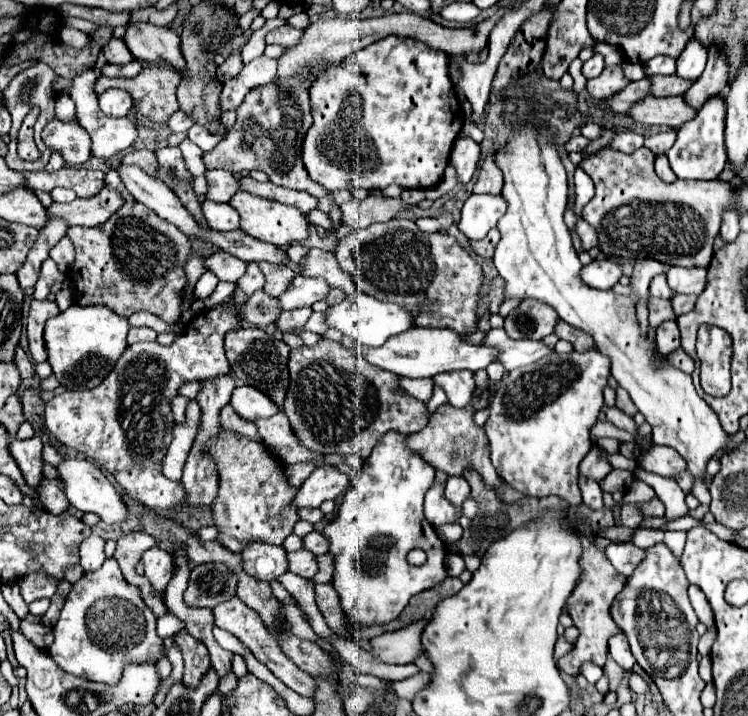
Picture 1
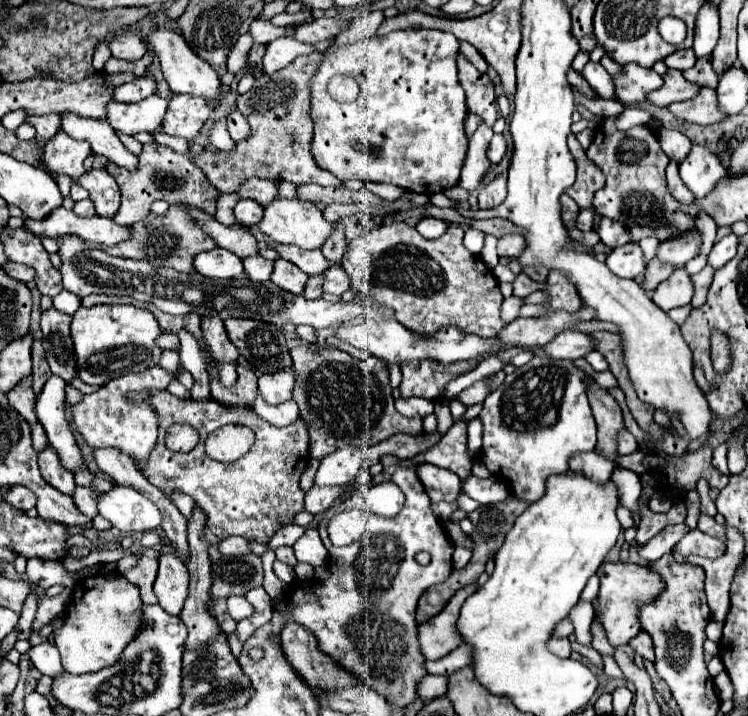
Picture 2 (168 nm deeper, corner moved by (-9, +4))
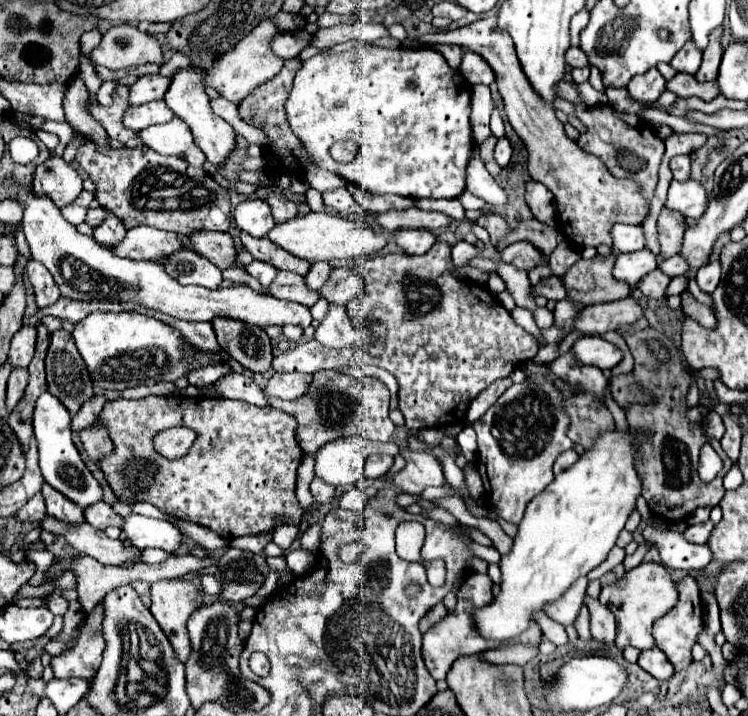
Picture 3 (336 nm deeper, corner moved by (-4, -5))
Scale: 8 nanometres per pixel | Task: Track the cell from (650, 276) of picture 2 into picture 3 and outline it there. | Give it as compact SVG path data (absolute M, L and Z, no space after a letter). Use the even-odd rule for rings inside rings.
M674 256L674 258L658 258L658 270L662 270L666 276L674 278L678 274L686 274L688 264L684 262L682 256Z

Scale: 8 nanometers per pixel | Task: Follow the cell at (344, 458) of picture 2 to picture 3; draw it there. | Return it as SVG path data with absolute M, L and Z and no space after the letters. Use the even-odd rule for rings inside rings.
M352 436L328 442L316 454L316 476L330 486L350 486L362 478L368 454L398 454L396 444L378 444L366 436Z

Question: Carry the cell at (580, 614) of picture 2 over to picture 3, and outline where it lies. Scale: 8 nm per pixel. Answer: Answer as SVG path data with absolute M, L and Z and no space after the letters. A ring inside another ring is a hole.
M584 576L584 578L578 578L578 580L570 586L570 590L568 590L558 602L546 606L546 614L548 614L554 622L562 624L564 628L566 628L566 626L572 626L572 624L576 622L578 614L580 614L580 608L584 606L586 586L588 586L588 578L586 578L586 576Z

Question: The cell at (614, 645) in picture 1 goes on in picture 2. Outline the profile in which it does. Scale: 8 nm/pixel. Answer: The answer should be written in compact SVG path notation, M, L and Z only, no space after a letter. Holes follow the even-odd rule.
M639 633L639 637L635 637L631 643L633 651L637 651L643 659L649 659L649 661L655 661L655 651L653 651L653 639L649 633Z

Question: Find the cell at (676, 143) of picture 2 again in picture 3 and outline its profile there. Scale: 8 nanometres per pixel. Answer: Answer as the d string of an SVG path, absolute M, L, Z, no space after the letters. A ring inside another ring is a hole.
M686 154L674 156L670 160L670 170L676 180L686 180L690 176L690 156L686 156Z

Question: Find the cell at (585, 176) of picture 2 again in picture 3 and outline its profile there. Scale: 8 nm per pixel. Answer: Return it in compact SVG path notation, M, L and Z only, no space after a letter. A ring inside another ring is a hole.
M496 16L476 20L458 30L440 30L424 34L414 40L426 46L458 44L464 50L476 52L490 64L496 76L498 92L504 100L504 112L508 116L508 122L512 124L512 128L530 152L530 176L536 182L542 182L554 194L558 206L558 226L566 238L570 238L578 246L610 246L610 228L614 224L642 224L642 218L648 208L638 184L632 180L614 178L600 162L600 158L590 156L574 140L566 136L562 122L554 116L554 110L546 106L538 98L538 94L534 94L530 82L526 82L526 76L522 74L522 68L518 66L518 58L514 54L514 42L510 34L506 34L498 26Z

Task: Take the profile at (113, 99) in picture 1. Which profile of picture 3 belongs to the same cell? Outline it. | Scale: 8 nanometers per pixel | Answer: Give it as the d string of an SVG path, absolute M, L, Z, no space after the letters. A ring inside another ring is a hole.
M154 74L154 76L142 76L136 80L134 86L130 86L130 106L140 106L150 100L162 100L166 90L170 86L170 78Z

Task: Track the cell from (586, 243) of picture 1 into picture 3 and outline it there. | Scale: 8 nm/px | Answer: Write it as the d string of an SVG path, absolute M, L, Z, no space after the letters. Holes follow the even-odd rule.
M614 224L612 230L610 230L610 236L612 236L614 254L636 252L636 250L644 248L644 230L642 230L642 226Z

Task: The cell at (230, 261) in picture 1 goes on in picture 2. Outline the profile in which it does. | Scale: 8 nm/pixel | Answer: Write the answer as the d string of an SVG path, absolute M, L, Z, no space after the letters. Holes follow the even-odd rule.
M213 249L195 255L193 269L211 279L235 279L243 275L243 261L227 249Z

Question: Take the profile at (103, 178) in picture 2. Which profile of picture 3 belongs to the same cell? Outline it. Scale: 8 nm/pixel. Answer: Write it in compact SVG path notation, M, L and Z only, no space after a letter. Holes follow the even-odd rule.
M106 210L106 218L102 226L94 228L94 240L104 246L114 246L124 238L124 234L126 234L124 224L114 214L110 214L110 210Z

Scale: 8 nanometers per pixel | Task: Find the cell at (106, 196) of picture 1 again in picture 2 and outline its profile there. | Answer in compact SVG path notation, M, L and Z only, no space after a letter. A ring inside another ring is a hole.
M149 143L149 145L143 145L141 155L137 159L139 163L135 171L123 169L111 161L105 168L121 189L121 207L119 207L119 213L113 217L115 221L123 225L133 225L137 221L143 221L151 213L151 203L157 199L167 201L169 205L191 205L205 211L207 215L217 213L217 199L221 193L207 181L203 171L193 163L191 153L181 155L167 145Z

